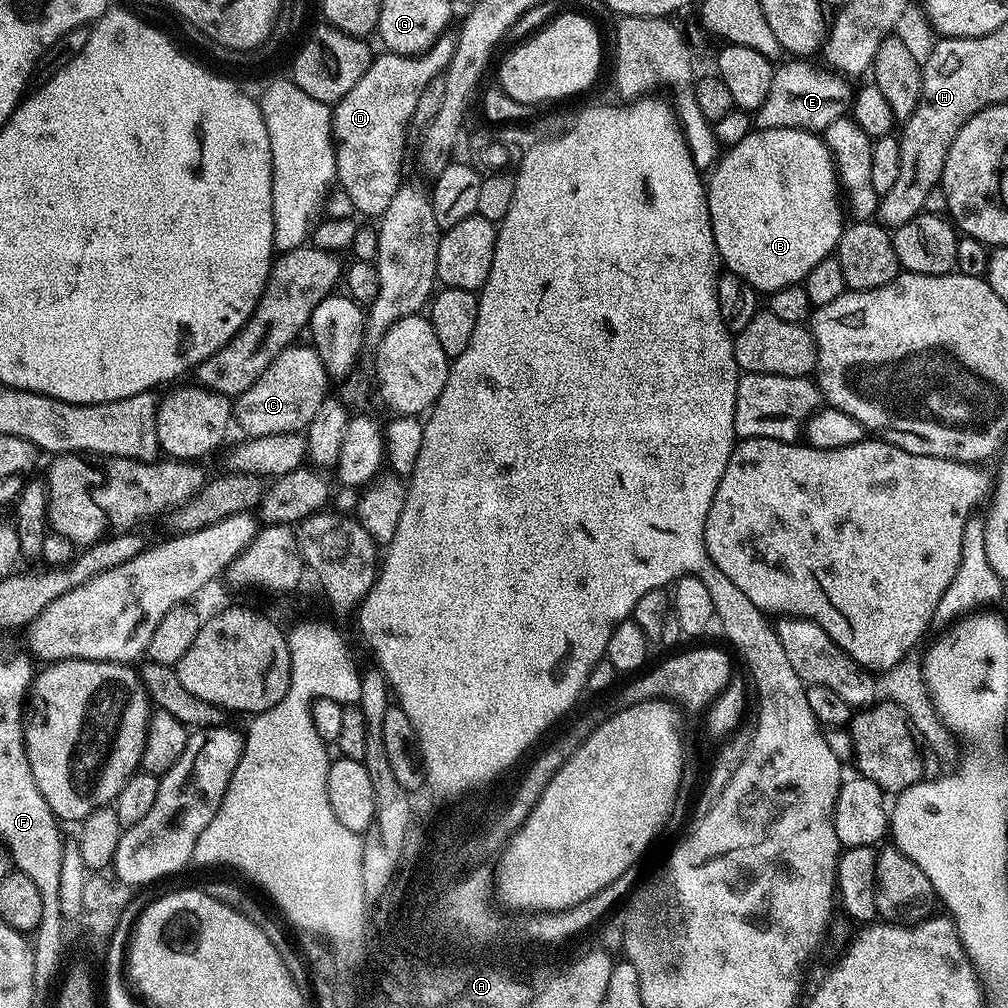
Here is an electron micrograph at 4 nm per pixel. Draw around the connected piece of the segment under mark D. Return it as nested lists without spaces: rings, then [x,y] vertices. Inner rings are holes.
[[[451,35],[440,36],[432,48],[423,52],[421,56],[400,56],[396,52],[385,51],[384,56],[377,55],[372,64],[358,78],[354,90],[347,92],[334,106],[332,114],[332,138],[336,150],[336,180],[339,191],[350,194],[350,202],[354,202],[359,215],[383,216],[386,206],[390,206],[390,198],[402,186],[400,167],[404,164],[404,143],[408,140],[414,106],[418,106],[418,98],[422,90],[430,86],[436,76],[441,75],[452,61],[456,49],[455,39]]]

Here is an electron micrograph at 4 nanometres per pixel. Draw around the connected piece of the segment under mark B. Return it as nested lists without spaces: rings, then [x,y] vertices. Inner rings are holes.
[[[762,128],[754,130],[749,136],[742,138],[742,142],[738,142],[734,147],[727,149],[719,157],[718,163],[711,169],[710,175],[712,175],[712,181],[710,179],[707,181],[706,191],[719,263],[727,271],[738,274],[738,278],[746,278],[746,282],[750,282],[750,286],[755,288],[757,293],[771,294],[791,284],[801,283],[806,278],[806,274],[810,274],[810,270],[814,270],[814,266],[818,266],[818,262],[822,262],[822,258],[835,253],[836,244],[840,241],[840,235],[844,233],[846,227],[846,216],[842,211],[842,192],[838,187],[836,166],[832,163],[830,150],[824,145],[823,139],[817,133],[803,132],[797,128],[787,128],[786,130]]]

